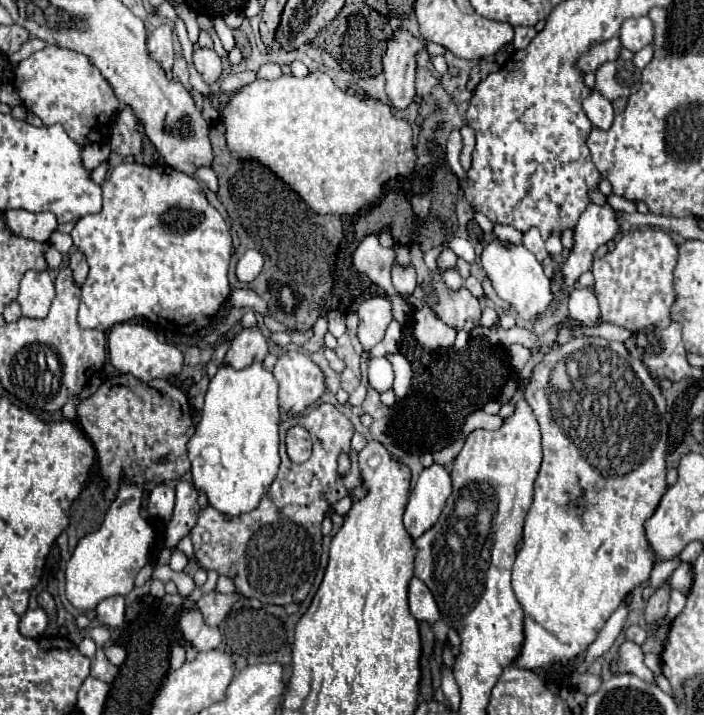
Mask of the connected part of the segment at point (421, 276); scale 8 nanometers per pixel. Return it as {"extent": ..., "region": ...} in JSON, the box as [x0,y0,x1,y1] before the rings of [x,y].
{"extent":[410,245,482,329],"region":[[[412,245],[410,255],[412,255],[412,265],[416,267],[416,273],[418,273],[418,285],[416,285],[414,295],[422,303],[426,303],[430,309],[434,309],[436,315],[444,323],[448,323],[456,329],[462,329],[466,319],[478,319],[480,317],[482,309],[480,309],[478,299],[466,287],[460,287],[458,291],[448,289],[444,285],[442,277],[434,275],[426,267],[424,253],[422,253],[420,245]]]}

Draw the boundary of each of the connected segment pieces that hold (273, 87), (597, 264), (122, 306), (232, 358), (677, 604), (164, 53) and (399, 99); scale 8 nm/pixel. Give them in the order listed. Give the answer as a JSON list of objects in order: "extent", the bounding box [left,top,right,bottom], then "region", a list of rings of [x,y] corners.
[{"extent":[220,71,418,215],"region":[[[310,71],[302,79],[294,75],[282,75],[274,81],[256,79],[232,97],[220,119],[226,125],[226,141],[232,155],[270,167],[318,215],[354,215],[372,209],[384,193],[384,183],[400,175],[412,175],[418,159],[412,141],[414,133],[406,119],[396,117],[392,107],[378,99],[348,95],[324,71]]]},{"extent":[594,227,678,331],"region":[[[641,227],[622,235],[612,251],[594,261],[594,291],[600,301],[602,319],[628,331],[640,331],[644,327],[668,327],[670,307],[676,301],[676,259],[678,245],[664,229]]]},{"extent":[70,163,232,335],"region":[[[120,163],[118,167],[112,169],[110,179],[102,183],[102,197],[104,197],[102,211],[96,213],[96,215],[82,217],[70,233],[74,245],[86,255],[88,265],[90,265],[88,279],[82,285],[82,301],[80,301],[80,311],[78,311],[80,327],[106,331],[106,329],[112,329],[116,323],[124,323],[124,321],[130,321],[134,317],[146,317],[162,329],[170,329],[170,331],[184,333],[184,335],[196,333],[198,329],[206,327],[210,323],[210,319],[216,315],[216,311],[220,309],[220,305],[230,295],[228,265],[230,265],[230,257],[232,257],[232,237],[230,237],[228,225],[222,219],[222,215],[208,203],[200,183],[194,177],[190,177],[186,173],[180,173],[180,171],[176,171],[168,165],[166,167],[148,167],[148,165],[140,165],[140,163]]]},{"extent":[224,325,268,369],"region":[[[254,325],[254,327],[242,329],[234,337],[224,363],[232,365],[234,369],[244,369],[252,361],[264,361],[266,355],[268,355],[268,341],[262,335],[260,327]]]},{"extent":[668,591,686,619],"region":[[[672,591],[672,595],[670,595],[670,603],[668,603],[668,617],[674,619],[674,617],[684,609],[684,603],[686,603],[684,593],[680,593],[680,591]]]},{"extent":[148,23,174,73],"region":[[[166,23],[154,29],[148,37],[148,51],[164,67],[164,71],[170,73],[174,63],[174,29]]]},{"extent":[382,29,444,109],"region":[[[396,29],[386,45],[386,55],[382,59],[384,77],[386,77],[386,93],[392,101],[392,107],[406,109],[416,91],[416,59],[420,51],[428,51],[430,55],[442,55],[444,47],[434,43],[424,43],[420,37],[414,37],[408,29]]]}]

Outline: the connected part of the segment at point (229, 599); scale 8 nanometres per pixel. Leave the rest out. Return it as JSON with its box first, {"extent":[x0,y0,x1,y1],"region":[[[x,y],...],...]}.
{"extent":[198,591,240,627],"region":[[[212,591],[208,595],[204,595],[200,601],[198,601],[198,607],[204,615],[204,621],[212,627],[220,625],[220,621],[230,613],[232,605],[240,599],[238,593],[232,593],[232,595],[224,595],[224,593],[218,593],[218,591]]]}

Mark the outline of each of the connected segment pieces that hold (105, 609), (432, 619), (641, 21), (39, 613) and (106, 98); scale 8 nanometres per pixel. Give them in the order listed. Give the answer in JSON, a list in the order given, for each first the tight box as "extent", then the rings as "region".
[{"extent":[96,597,124,627],"region":[[[108,597],[96,607],[96,617],[106,627],[124,625],[124,597]]]},{"extent":[408,577,440,625],"region":[[[414,577],[410,581],[410,595],[408,595],[408,603],[410,603],[410,611],[418,621],[428,621],[430,625],[436,623],[440,619],[440,611],[436,607],[436,601],[430,593],[430,589],[418,579]]]},{"extent":[620,17,652,53],"region":[[[648,17],[626,19],[620,27],[620,43],[632,53],[652,43],[652,21]]]},{"extent":[20,609,48,639],"region":[[[34,609],[34,611],[26,611],[24,617],[20,619],[20,633],[28,639],[36,639],[44,633],[48,625],[48,617],[42,609]]]},{"extent":[14,45,120,147],"region":[[[46,45],[46,49],[18,63],[14,82],[22,105],[38,115],[44,125],[60,123],[68,137],[82,147],[108,141],[112,115],[120,109],[120,103],[110,85],[100,77],[100,71],[88,63],[88,57],[70,49]]]}]

